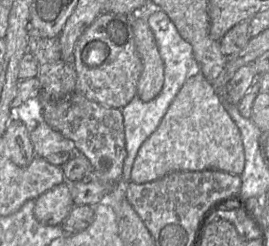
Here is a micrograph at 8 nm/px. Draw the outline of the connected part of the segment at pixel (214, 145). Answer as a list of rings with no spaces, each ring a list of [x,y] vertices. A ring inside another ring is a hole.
[[[193,70],[171,102],[157,129],[141,145],[132,167],[130,179],[136,184],[156,181],[172,172],[219,170],[241,175],[245,167],[241,134],[225,108],[223,100],[199,70]]]

